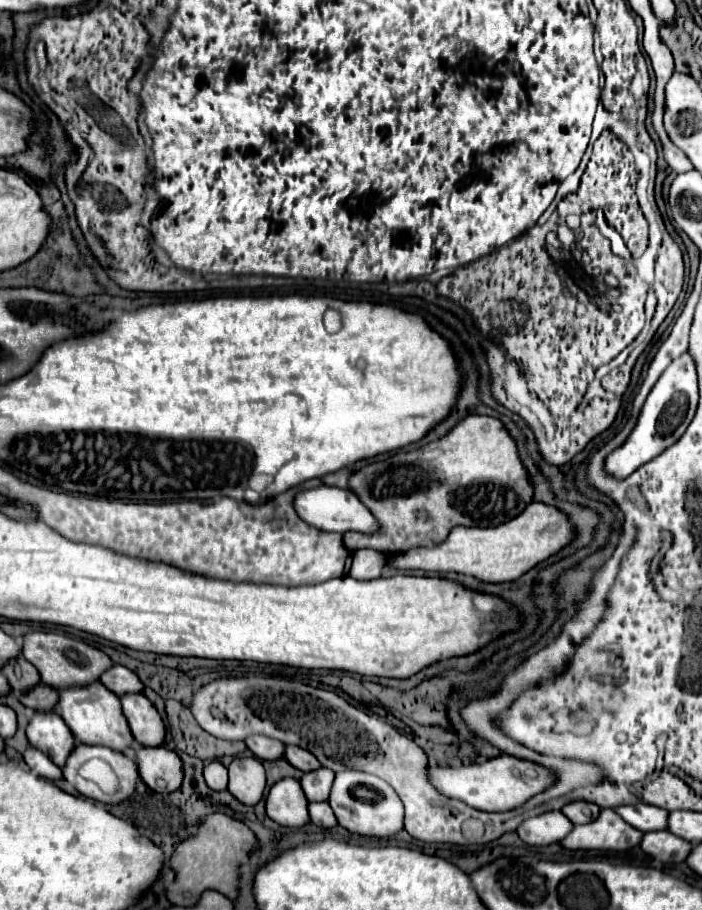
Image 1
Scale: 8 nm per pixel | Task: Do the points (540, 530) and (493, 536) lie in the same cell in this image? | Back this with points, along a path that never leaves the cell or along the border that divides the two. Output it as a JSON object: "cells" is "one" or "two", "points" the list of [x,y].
{"cells":"one","points":[[517,538]]}

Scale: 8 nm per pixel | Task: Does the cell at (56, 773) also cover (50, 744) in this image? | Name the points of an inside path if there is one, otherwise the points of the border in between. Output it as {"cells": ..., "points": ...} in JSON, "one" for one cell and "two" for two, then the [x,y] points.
{"cells":"two","points":[[31,746],[35,747],[36,749],[39,749],[40,751],[43,751],[44,755],[47,755],[58,767],[62,768]]}

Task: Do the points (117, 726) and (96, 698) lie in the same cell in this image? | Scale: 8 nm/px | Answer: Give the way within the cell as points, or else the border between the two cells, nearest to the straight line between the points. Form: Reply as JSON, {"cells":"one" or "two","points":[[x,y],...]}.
{"cells":"one","points":[[109,709]]}

